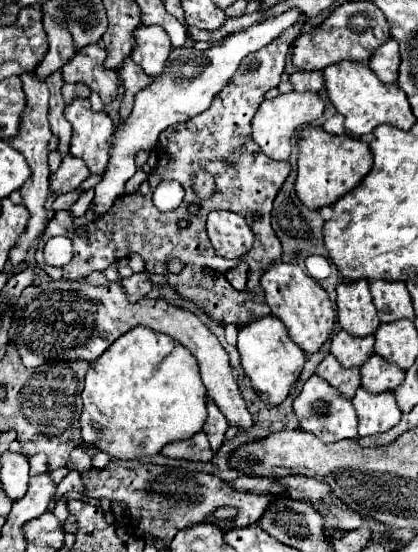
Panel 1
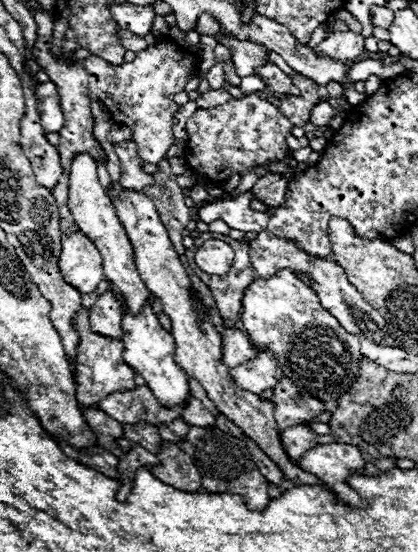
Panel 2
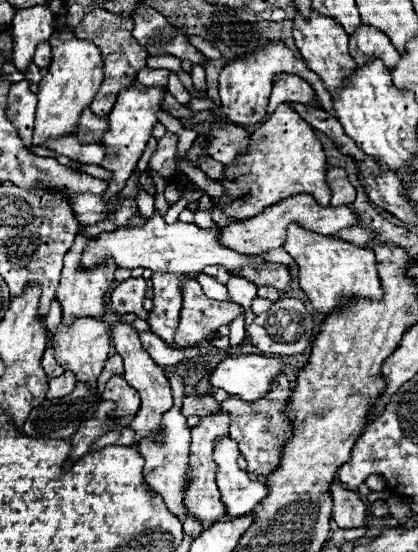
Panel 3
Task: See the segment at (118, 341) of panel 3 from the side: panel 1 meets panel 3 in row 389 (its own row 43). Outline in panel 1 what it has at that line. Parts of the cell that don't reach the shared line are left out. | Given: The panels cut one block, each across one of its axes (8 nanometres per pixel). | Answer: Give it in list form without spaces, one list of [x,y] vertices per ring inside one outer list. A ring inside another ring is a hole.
[[[140,26],[134,30],[136,46],[132,50],[132,60],[148,74],[158,76],[164,70],[172,44],[168,34],[160,26]]]

